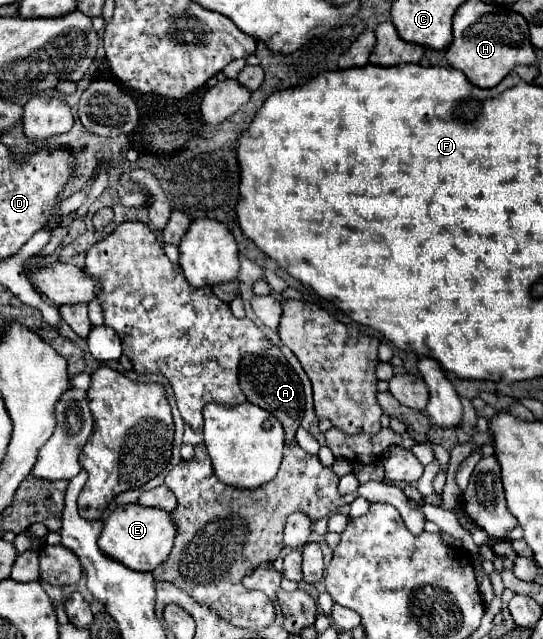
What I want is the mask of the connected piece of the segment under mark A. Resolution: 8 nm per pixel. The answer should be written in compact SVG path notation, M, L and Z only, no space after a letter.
M281 345L280 349L277 346L271 346L263 350L261 354L243 356L241 368L239 368L239 384L249 402L259 404L267 412L271 412L275 418L279 418L285 430L285 442L293 442L295 430L299 428L303 418L303 410L307 406L313 406L313 412L315 412L312 385L293 352L284 345Z

